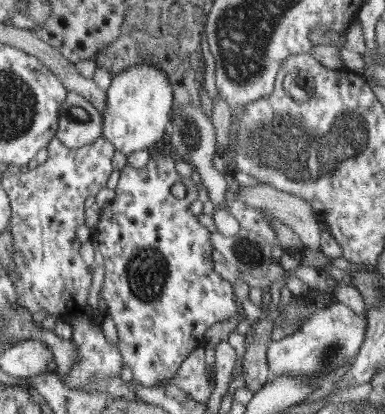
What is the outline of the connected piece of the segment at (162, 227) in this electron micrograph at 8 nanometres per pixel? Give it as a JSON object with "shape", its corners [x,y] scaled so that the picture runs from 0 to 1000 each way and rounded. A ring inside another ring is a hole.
{"shape":[[[410,365],[400,384],[390,379],[369,406],[345,406],[332,394],[314,408],[301,473],[286,493],[265,505],[244,570],[260,611],[270,621],[270,698],[265,720],[281,744],[268,756],[286,763],[306,802],[309,848],[327,886],[338,891],[345,915],[364,920],[374,935],[395,935],[452,911],[473,872],[488,857],[519,843],[535,800],[558,780],[590,778],[618,756],[639,756],[626,732],[608,729],[605,688],[556,650],[556,594],[545,587],[545,565],[556,553],[538,553],[514,531],[514,514],[494,510],[494,495],[525,476],[514,444],[499,428],[473,428],[452,403],[449,374]],[[452,442],[483,452],[475,481],[460,481],[442,464]]]}

